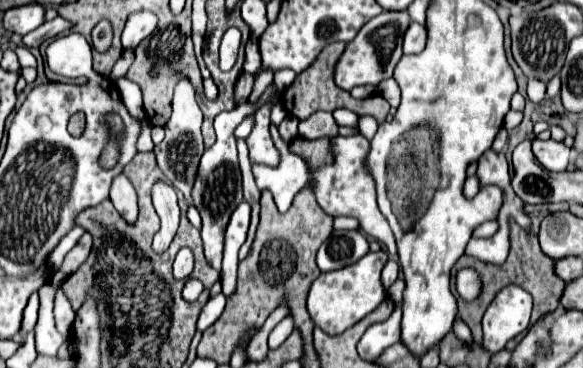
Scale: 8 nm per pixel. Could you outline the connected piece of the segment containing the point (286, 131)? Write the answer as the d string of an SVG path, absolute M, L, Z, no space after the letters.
M291 114L281 122L279 126L279 134L285 142L291 142L295 136L297 136L297 124L299 124L299 118L293 118Z

